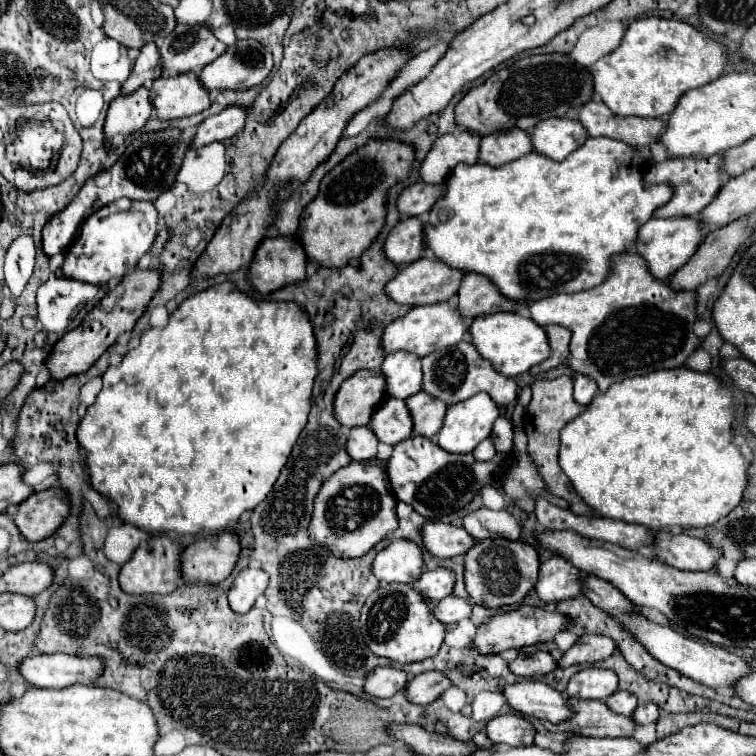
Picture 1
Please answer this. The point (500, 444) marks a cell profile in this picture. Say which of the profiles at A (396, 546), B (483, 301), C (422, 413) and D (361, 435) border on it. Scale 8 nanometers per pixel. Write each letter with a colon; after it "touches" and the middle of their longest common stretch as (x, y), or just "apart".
A: apart
B: apart
C: apart
D: apart

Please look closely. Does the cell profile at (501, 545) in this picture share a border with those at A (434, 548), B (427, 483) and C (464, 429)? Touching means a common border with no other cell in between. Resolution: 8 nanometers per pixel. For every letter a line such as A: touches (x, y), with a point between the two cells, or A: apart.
A: touches (471, 548)
B: apart
C: apart

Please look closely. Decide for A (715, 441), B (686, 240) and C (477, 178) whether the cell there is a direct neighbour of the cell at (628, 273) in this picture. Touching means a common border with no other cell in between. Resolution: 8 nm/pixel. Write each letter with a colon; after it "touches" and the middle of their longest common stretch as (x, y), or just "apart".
A: touches (639, 376)
B: touches (646, 265)
C: touches (584, 289)

